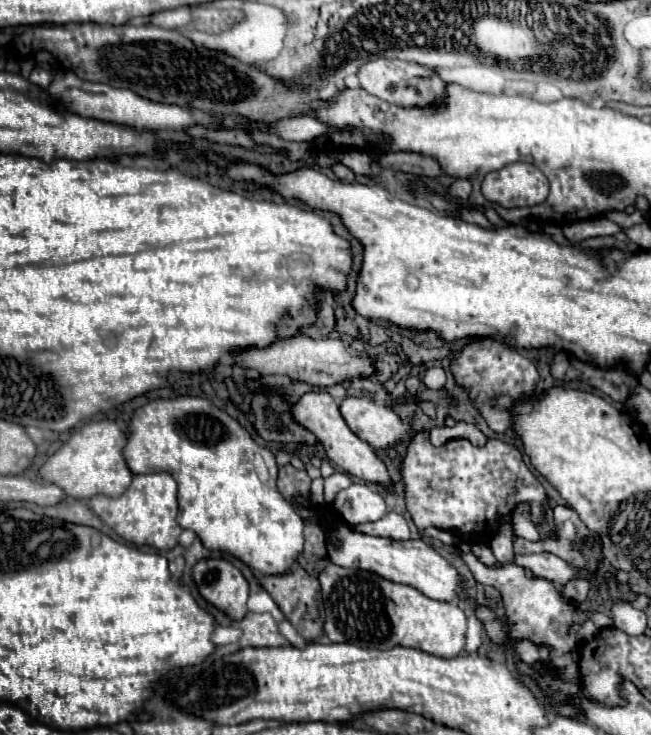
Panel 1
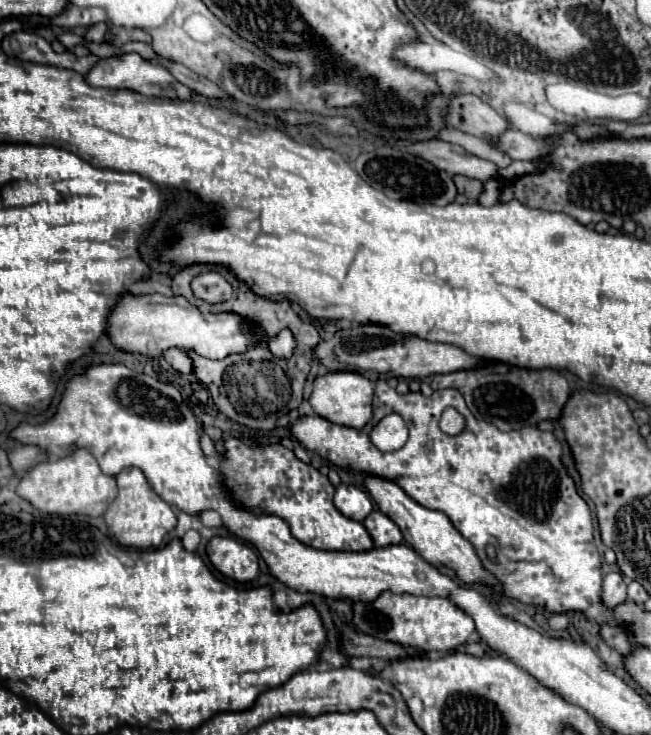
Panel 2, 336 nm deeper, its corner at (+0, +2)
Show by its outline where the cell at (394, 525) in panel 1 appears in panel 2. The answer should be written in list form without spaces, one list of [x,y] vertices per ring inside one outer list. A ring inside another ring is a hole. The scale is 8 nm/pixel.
[[[373,511],[363,521],[365,529],[369,531],[375,547],[387,547],[387,545],[399,545],[403,541],[403,535],[399,527],[381,511]]]

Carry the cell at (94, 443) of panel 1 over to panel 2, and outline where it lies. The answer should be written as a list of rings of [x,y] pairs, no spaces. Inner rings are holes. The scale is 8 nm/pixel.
[[[77,449],[69,457],[39,463],[29,473],[25,473],[17,485],[17,495],[43,513],[53,513],[53,515],[77,513],[77,515],[99,517],[117,497],[117,483],[115,477],[101,473],[95,457],[87,449]]]

